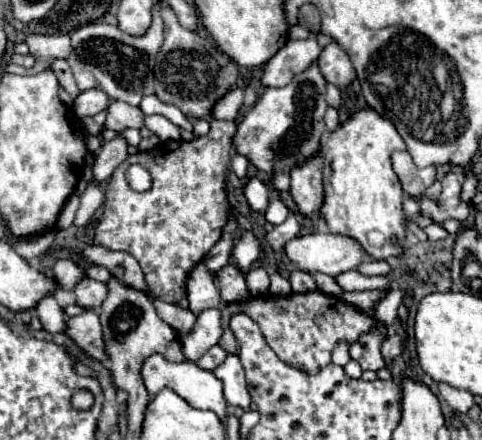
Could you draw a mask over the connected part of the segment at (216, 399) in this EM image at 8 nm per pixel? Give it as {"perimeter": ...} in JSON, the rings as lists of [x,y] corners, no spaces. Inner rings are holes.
{"perimeter":[[[154,354],[144,362],[142,378],[144,378],[144,384],[146,384],[150,394],[158,394],[162,388],[170,388],[180,398],[184,398],[192,408],[212,410],[220,418],[220,422],[226,424],[226,420],[228,420],[228,404],[226,404],[226,400],[222,396],[222,382],[218,382],[218,378],[214,378],[212,372],[198,368],[194,362],[186,360],[186,362],[174,364],[174,362],[166,362],[160,354]]]}

